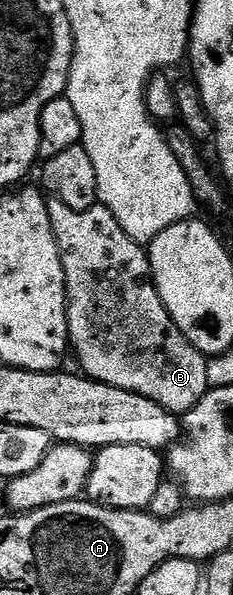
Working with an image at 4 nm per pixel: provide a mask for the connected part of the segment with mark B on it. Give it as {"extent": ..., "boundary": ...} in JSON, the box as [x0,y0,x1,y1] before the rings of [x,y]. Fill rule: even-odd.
{"extent":[48,196,210,414],"boundary":[[[52,196],[48,198],[48,211],[58,240],[58,252],[62,256],[62,268],[66,272],[68,340],[71,353],[80,361],[79,369],[96,382],[146,396],[171,414],[187,414],[210,389],[209,359],[194,348],[178,324],[172,322],[170,312],[156,291],[148,250],[126,234],[114,212],[105,206],[97,204],[85,210],[75,210]]]}

